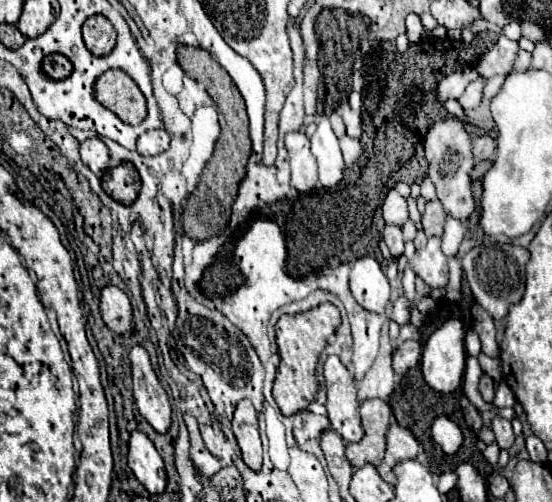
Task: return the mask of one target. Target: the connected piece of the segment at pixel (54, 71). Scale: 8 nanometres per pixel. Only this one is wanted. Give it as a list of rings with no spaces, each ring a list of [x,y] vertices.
[[[51,54],[43,60],[43,70],[53,80],[63,80],[73,72],[73,64],[63,54]]]

